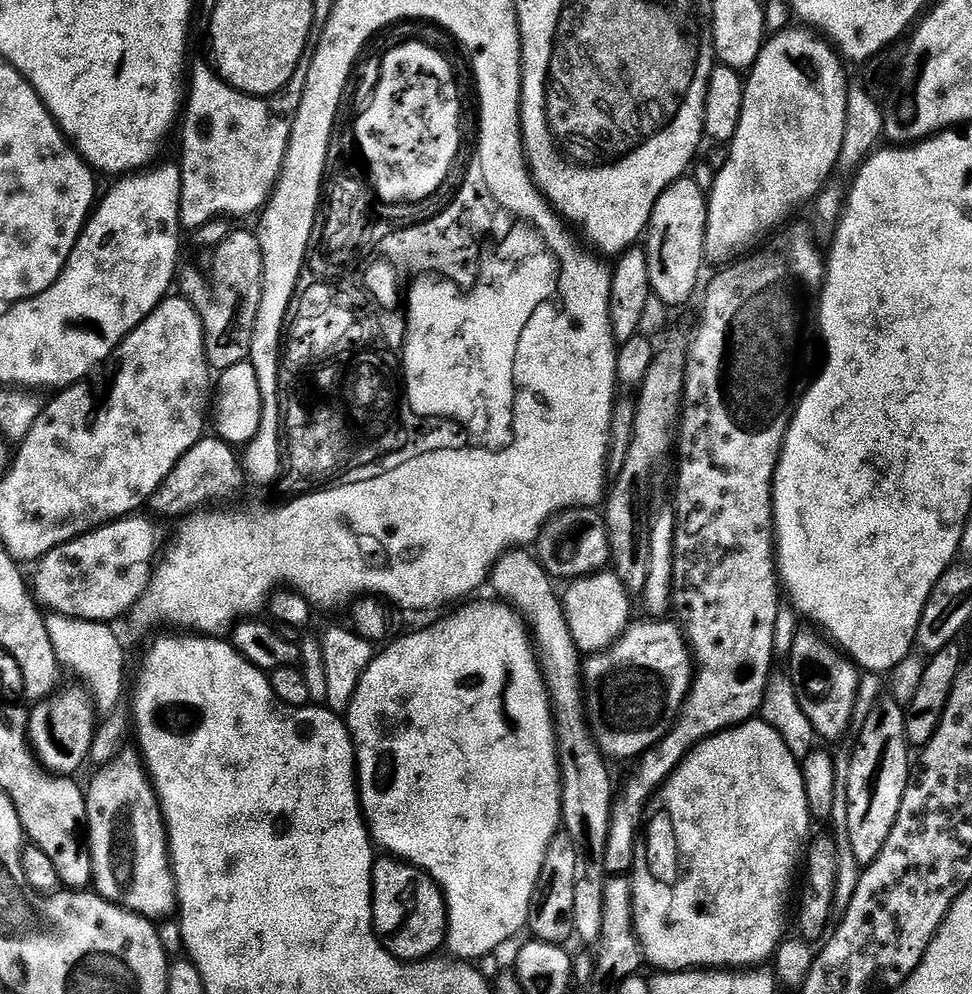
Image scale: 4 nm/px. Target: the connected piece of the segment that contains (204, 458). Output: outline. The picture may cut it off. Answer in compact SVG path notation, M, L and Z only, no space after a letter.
M215 434L205 435L176 463L174 470L170 470L162 486L152 495L150 508L160 516L183 517L184 508L196 510L199 504L206 503L211 496L226 495L239 484L238 476L241 474L237 449Z

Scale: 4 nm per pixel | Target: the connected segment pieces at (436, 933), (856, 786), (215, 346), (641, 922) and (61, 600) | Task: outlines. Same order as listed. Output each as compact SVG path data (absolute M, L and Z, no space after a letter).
M381 855L372 866L372 926L380 944L405 962L429 959L447 941L448 907L440 885L407 861Z
M891 698L879 699L873 708L872 714L866 720L864 726L858 731L858 740L852 754L848 770L848 832L854 856L861 867L868 867L881 853L882 847L889 838L890 830L896 825L898 810L901 809L902 798L911 781L912 765L908 758L910 746L905 738L903 707Z
M232 230L211 254L212 269L208 272L208 284L200 280L198 273L188 272L179 277L178 288L180 284L184 291L181 293L192 302L200 316L208 366L213 373L219 374L248 360L254 322L258 318L258 306L262 298L264 263L260 237L255 231Z
M753 718L744 721L743 724L737 724L735 728L727 728L724 732L709 736L701 744L696 745L684 757L684 761L674 769L672 775L656 789L650 800L650 811L646 820L647 824L639 837L636 856L632 860L630 869L632 931L636 933L643 959L647 963L649 960L654 967L660 968L656 970L664 974L704 969L744 970L749 966L760 966L771 961L785 935L783 934L784 899L788 896L792 867L799 858L802 858L808 827L814 823L814 817L808 810L801 761L787 748L778 730L772 728L763 718Z
M139 516L113 520L45 554L35 565L36 577L30 580L37 605L74 619L115 622L119 616L125 617L148 585L158 556L156 528Z

